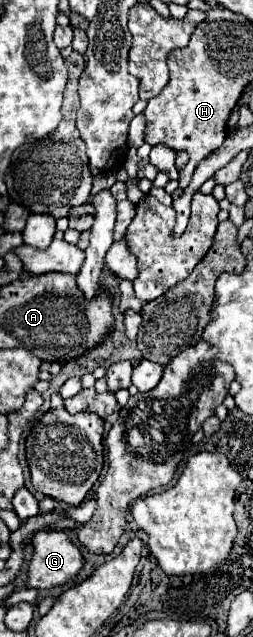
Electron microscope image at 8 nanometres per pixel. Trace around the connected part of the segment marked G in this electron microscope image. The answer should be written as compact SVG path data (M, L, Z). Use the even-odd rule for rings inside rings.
M38 531L32 545L34 555L28 563L28 579L26 579L28 589L50 589L56 585L64 585L72 581L84 565L80 549L70 541L70 537L64 531Z

